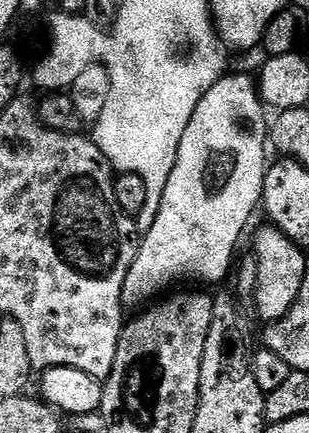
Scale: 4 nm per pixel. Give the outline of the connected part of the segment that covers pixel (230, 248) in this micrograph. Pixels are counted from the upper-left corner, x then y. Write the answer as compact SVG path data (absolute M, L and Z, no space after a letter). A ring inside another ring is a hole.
M224 74L217 85L213 85L209 93L201 98L185 129L185 137L181 137L173 173L169 173L169 185L165 185L165 193L161 197L157 221L153 221L153 225L142 236L133 265L125 277L123 301L128 308L138 308L154 300L162 287L178 279L204 279L207 283L219 283L230 271L232 274L235 246L251 214L258 212L263 202L263 182L269 166L269 119L263 116L265 103L256 80L251 80L247 75L231 74Z

